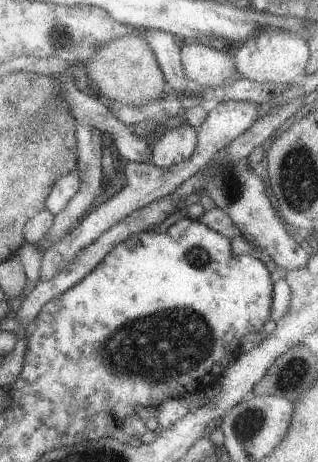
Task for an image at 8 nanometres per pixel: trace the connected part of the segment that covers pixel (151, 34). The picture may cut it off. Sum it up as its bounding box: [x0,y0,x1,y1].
[140,28,187,92]

